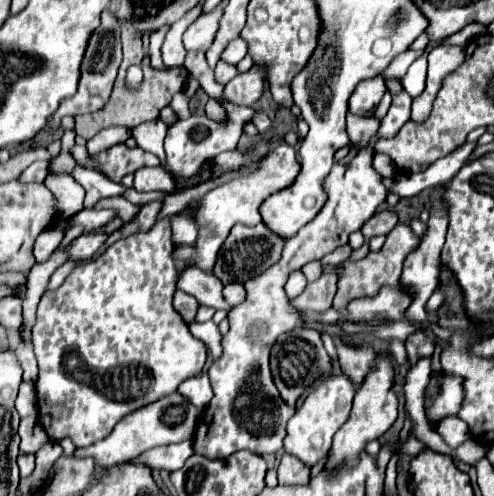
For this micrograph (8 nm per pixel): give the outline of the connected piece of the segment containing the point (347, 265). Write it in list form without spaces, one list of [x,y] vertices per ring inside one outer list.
[[[398,224],[388,236],[386,236],[386,242],[384,246],[378,250],[378,252],[368,252],[368,256],[364,256],[362,260],[346,260],[338,266],[324,266],[322,270],[324,272],[332,272],[332,274],[338,274],[338,292],[336,292],[336,298],[334,298],[334,310],[338,312],[348,312],[348,304],[350,300],[356,300],[356,298],[366,298],[366,296],[374,296],[376,292],[380,292],[382,286],[396,286],[398,280],[400,280],[400,274],[402,274],[402,264],[404,264],[404,258],[414,252],[420,244],[420,236],[416,236],[412,232],[410,226],[406,224]]]

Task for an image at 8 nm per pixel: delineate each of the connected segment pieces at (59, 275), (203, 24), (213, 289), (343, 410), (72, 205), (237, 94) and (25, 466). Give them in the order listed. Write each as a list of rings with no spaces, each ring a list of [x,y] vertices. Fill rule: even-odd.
[[[64,262],[64,264],[52,274],[50,284],[48,284],[48,290],[56,290],[56,288],[64,282],[64,278],[68,276],[68,272],[72,272],[72,268],[74,268],[76,264],[80,264],[80,262]]]
[[[212,10],[208,14],[202,14],[194,24],[190,24],[190,28],[184,34],[186,50],[202,50],[202,52],[206,52],[212,46],[214,38],[216,38],[222,14],[224,14],[222,10]]]
[[[188,266],[178,272],[178,286],[176,288],[194,296],[198,300],[198,304],[212,306],[216,310],[220,310],[220,308],[230,310],[220,294],[220,280],[216,280],[216,276],[204,272],[196,266]]]
[[[344,374],[322,378],[318,388],[312,394],[308,394],[304,404],[298,408],[298,412],[288,422],[288,436],[284,438],[286,452],[300,458],[306,466],[314,466],[316,462],[324,460],[328,456],[330,446],[332,446],[332,436],[348,420],[354,394],[356,394],[356,390]]]
[[[50,176],[44,180],[44,184],[58,202],[58,216],[70,222],[72,214],[82,210],[82,202],[86,194],[84,188],[72,176]]]
[[[254,64],[248,72],[238,74],[232,78],[220,100],[228,100],[230,104],[240,104],[240,106],[252,106],[264,92],[266,86],[266,68]]]
[[[20,454],[18,466],[20,466],[20,476],[30,476],[34,470],[34,454]]]

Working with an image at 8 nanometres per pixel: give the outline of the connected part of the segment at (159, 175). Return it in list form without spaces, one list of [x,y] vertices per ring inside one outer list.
[[[160,166],[158,168],[140,168],[134,172],[134,188],[138,192],[150,192],[150,190],[174,192],[174,180]]]

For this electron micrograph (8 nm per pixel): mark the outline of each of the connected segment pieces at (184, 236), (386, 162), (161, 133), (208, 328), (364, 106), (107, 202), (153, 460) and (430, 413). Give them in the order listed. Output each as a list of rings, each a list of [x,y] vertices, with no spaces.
[[[192,216],[172,218],[172,242],[174,244],[194,244],[196,236],[198,236],[198,228],[192,222]]]
[[[374,154],[374,168],[376,168],[384,178],[394,176],[394,172],[396,172],[390,156],[384,156],[384,154]]]
[[[162,120],[144,122],[144,124],[140,124],[138,128],[132,130],[132,136],[138,142],[138,146],[148,150],[148,152],[154,152],[160,158],[162,166],[164,166],[164,148],[162,148],[162,142],[164,142],[166,130],[168,130],[168,126]]]
[[[212,320],[210,322],[204,322],[204,324],[192,322],[192,324],[188,324],[188,328],[190,328],[190,332],[198,340],[202,340],[208,346],[212,360],[216,360],[216,358],[222,356],[222,334],[220,334],[218,326]]]
[[[382,76],[362,80],[356,86],[354,94],[350,96],[350,102],[348,102],[350,112],[356,116],[366,116],[368,112],[372,114],[372,110],[380,104],[384,92],[386,92],[386,84],[384,84]]]
[[[112,196],[112,198],[104,198],[96,204],[96,208],[108,208],[108,210],[114,210],[118,218],[122,218],[124,222],[132,220],[138,212],[140,206],[134,206],[132,202],[128,202],[124,196]]]
[[[192,440],[180,442],[180,444],[172,444],[172,446],[160,446],[160,448],[152,448],[144,454],[140,454],[138,458],[130,460],[132,464],[144,464],[150,470],[178,470],[184,466],[184,460],[192,454]]]
[[[442,374],[438,380],[442,382],[442,392],[434,398],[434,406],[430,410],[426,410],[426,416],[430,422],[440,422],[446,416],[458,414],[462,398],[464,398],[460,378]]]

